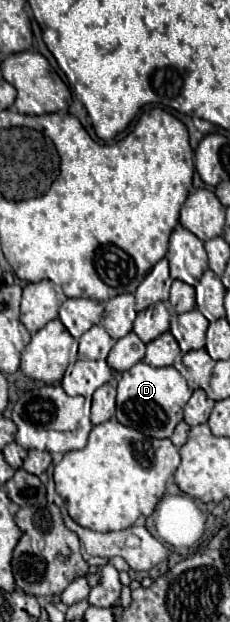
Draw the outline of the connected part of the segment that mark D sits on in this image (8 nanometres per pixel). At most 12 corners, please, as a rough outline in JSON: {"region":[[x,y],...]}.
{"region":[[174,366],[118,380],[116,420],[170,438],[192,390]]}

